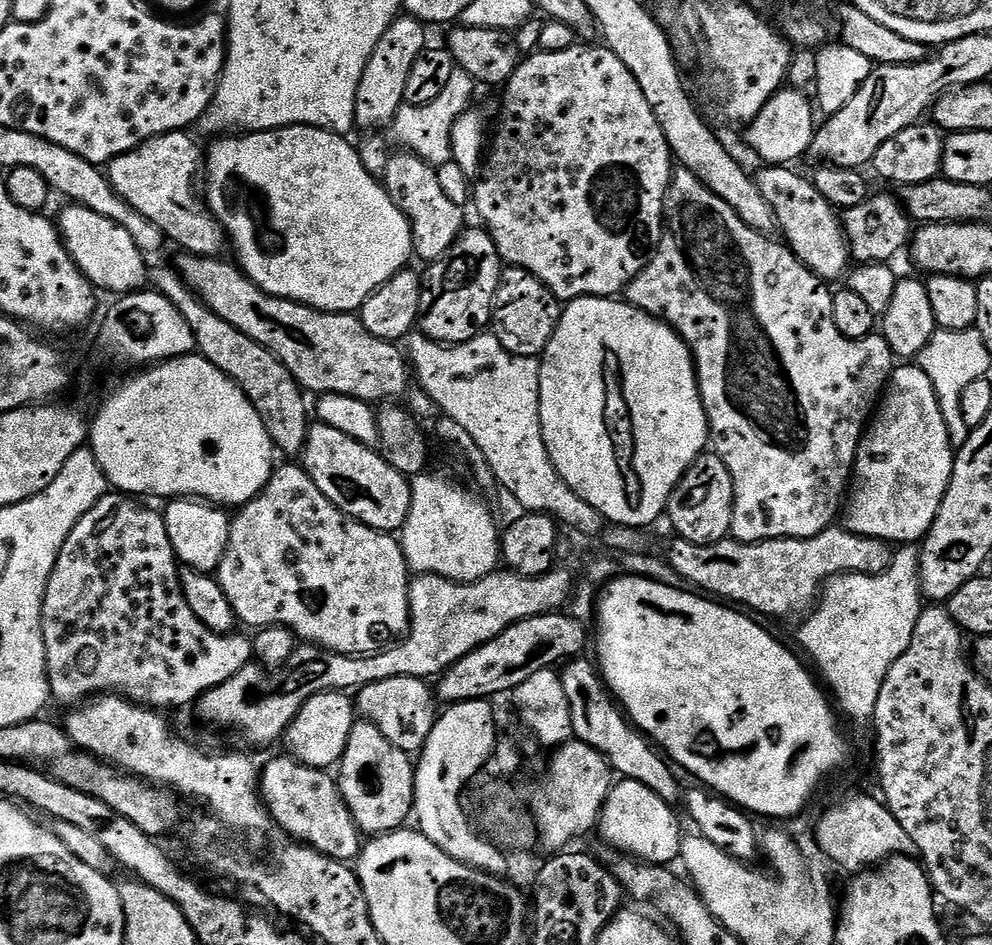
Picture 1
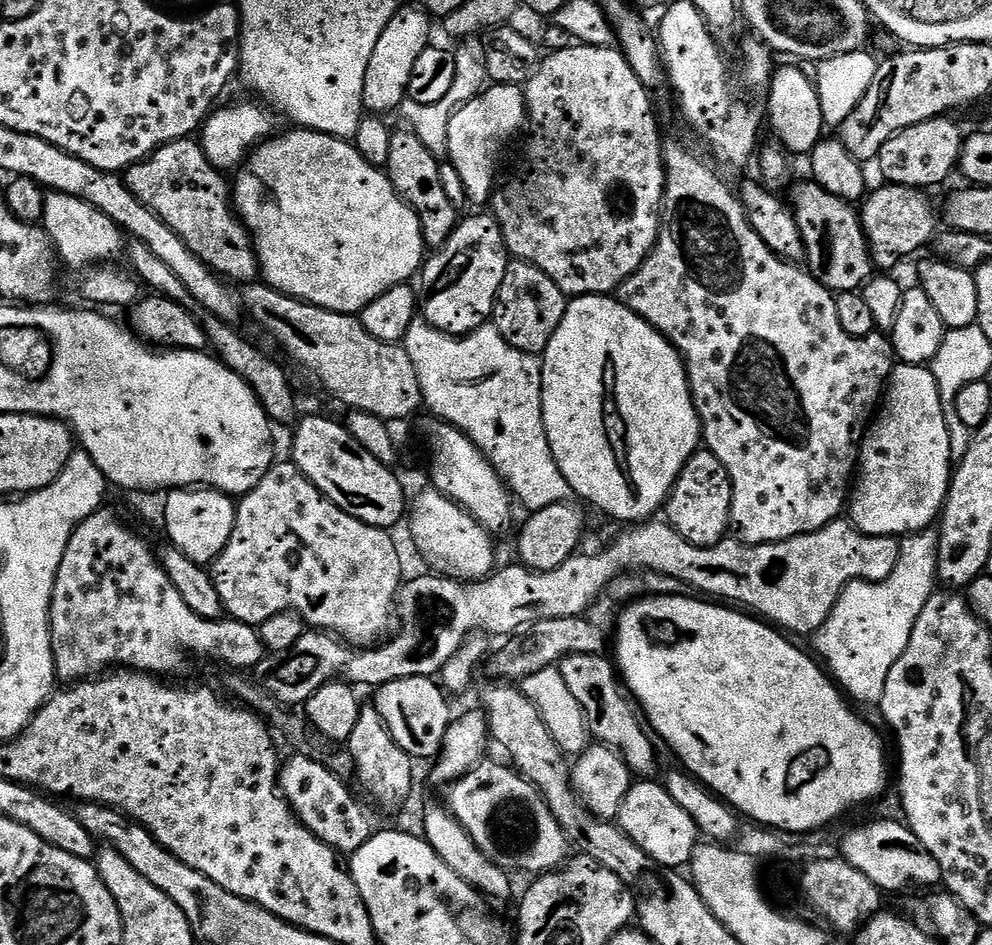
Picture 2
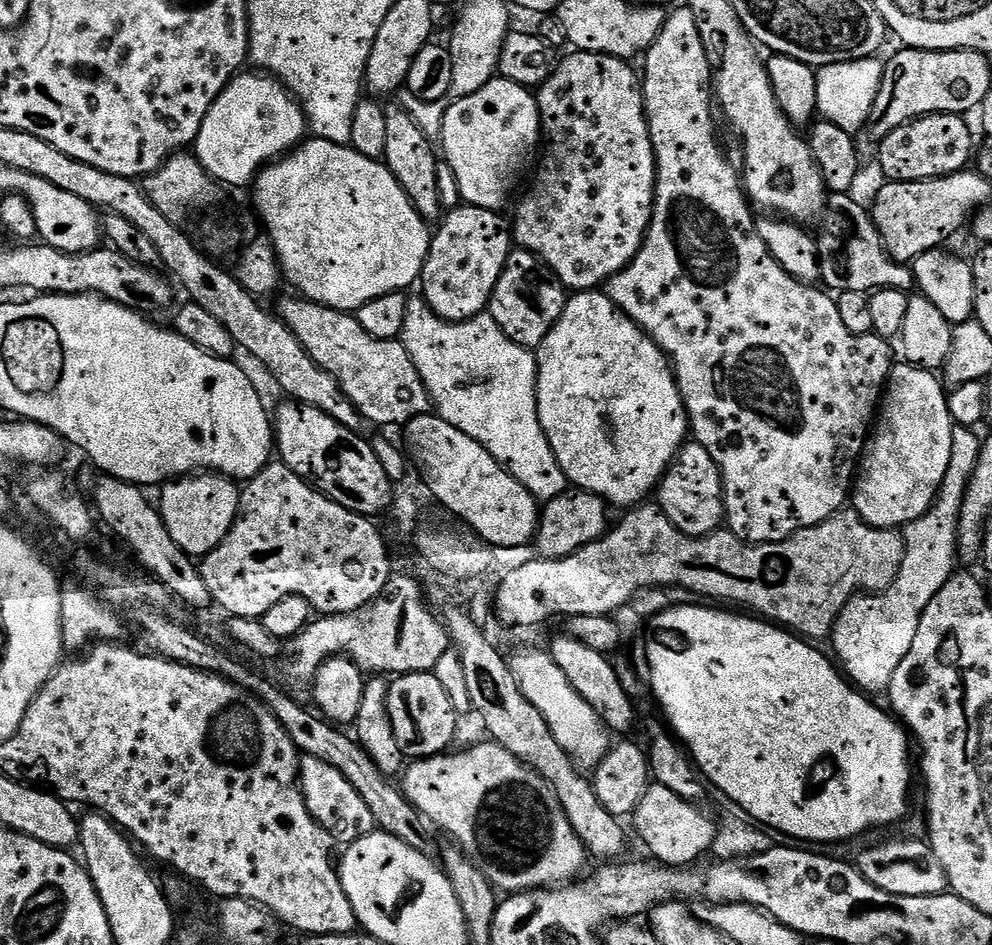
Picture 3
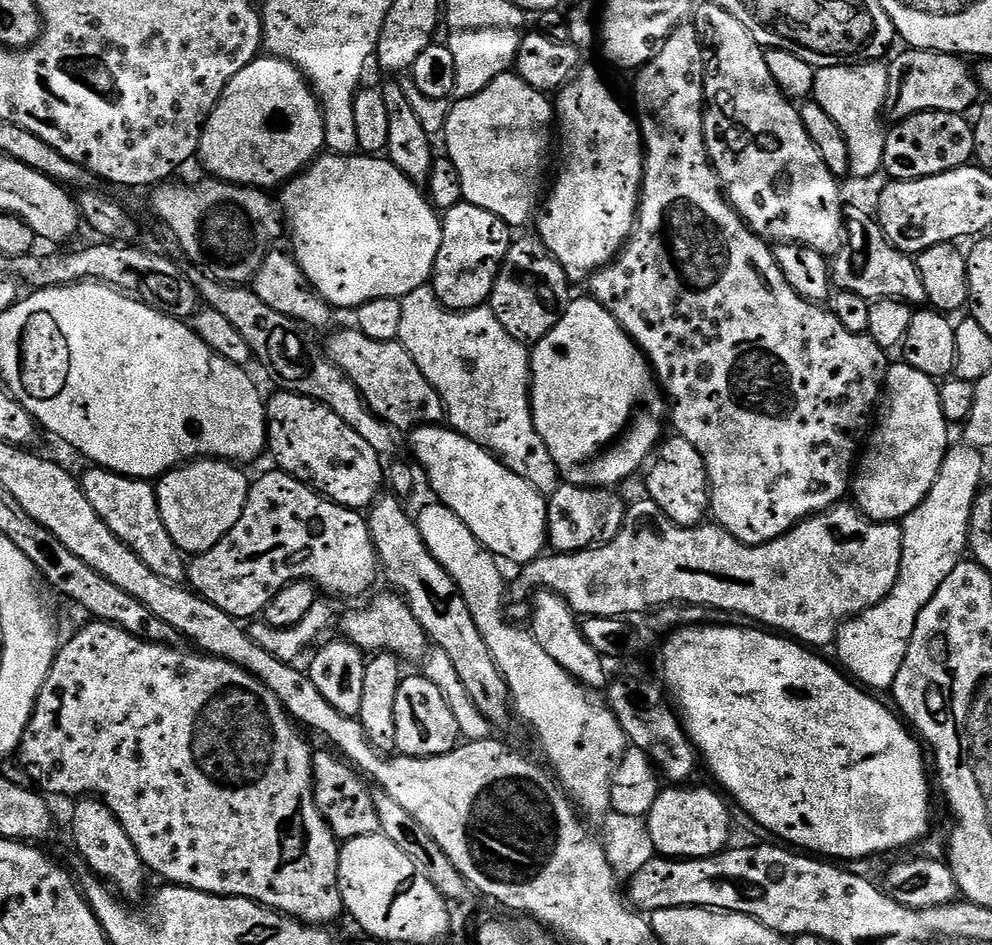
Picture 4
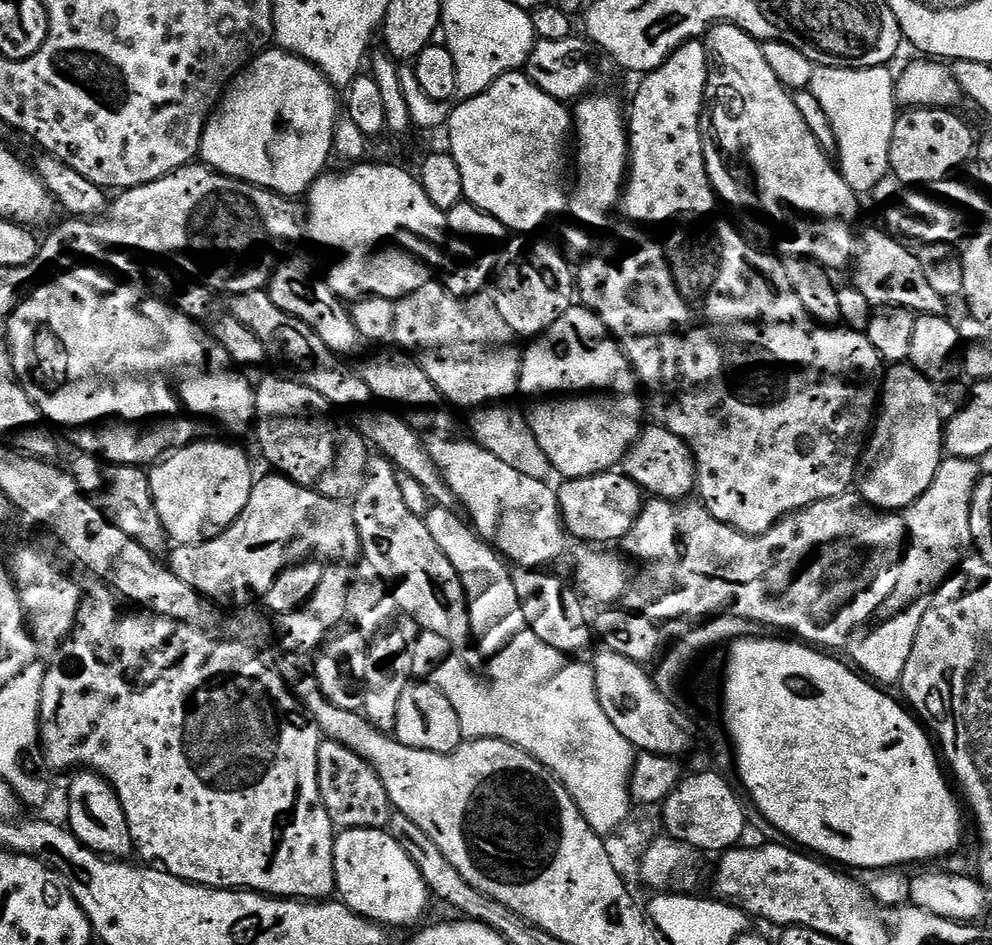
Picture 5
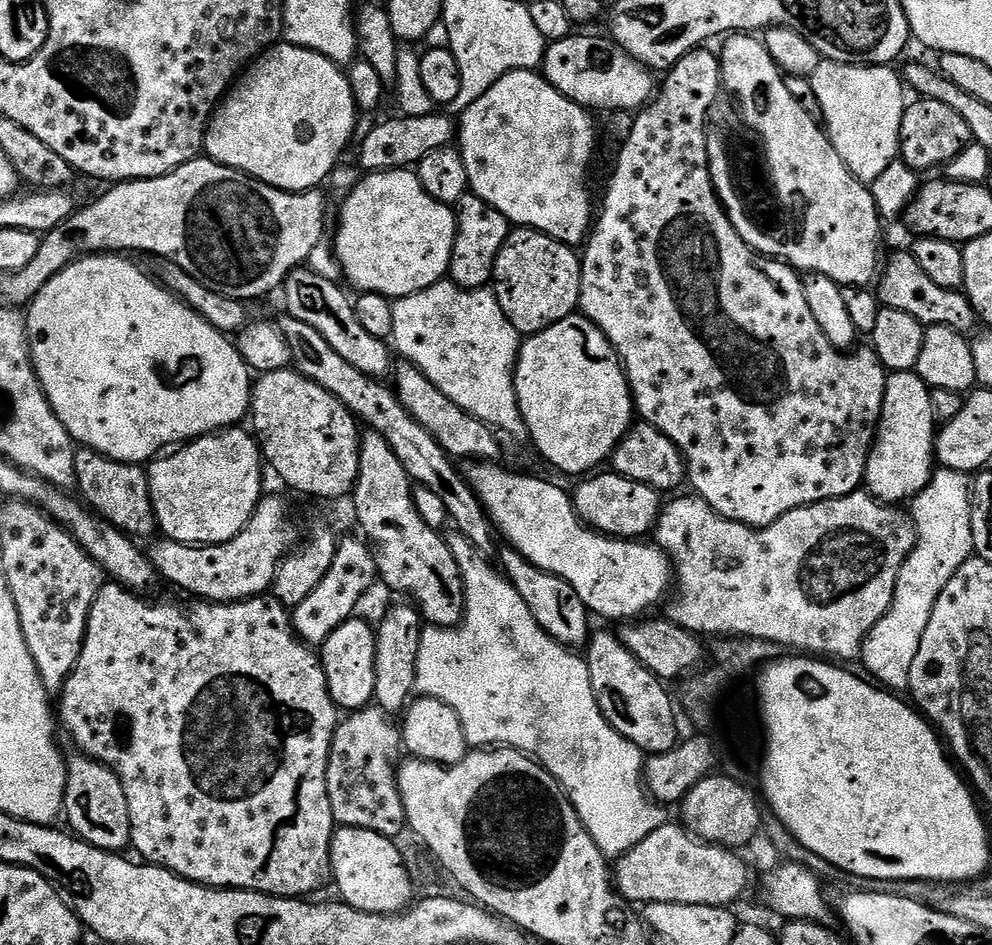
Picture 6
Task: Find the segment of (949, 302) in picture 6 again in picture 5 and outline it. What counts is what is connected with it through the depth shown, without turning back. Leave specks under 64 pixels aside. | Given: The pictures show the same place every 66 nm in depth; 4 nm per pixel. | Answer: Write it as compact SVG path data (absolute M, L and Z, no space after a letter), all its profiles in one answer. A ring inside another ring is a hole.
M883 227L880 228L868 228L864 236L862 232L862 239L858 244L858 259L854 264L856 273L850 280L851 287L862 290L866 302L870 302L873 309L905 308L922 316L945 315L946 297L937 294L930 287L926 273L922 271L919 255L915 251L911 252L907 243L901 242Z

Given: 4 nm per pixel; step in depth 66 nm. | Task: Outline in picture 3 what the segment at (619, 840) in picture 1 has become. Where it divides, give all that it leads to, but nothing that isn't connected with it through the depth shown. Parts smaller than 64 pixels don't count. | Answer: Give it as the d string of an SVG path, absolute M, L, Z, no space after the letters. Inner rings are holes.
M652 782L648 793L638 802L634 813L636 832L642 843L648 847L653 861L663 865L692 866L703 852L707 853L714 842L717 821L704 812L699 812L697 805L690 800L678 798L674 790Z

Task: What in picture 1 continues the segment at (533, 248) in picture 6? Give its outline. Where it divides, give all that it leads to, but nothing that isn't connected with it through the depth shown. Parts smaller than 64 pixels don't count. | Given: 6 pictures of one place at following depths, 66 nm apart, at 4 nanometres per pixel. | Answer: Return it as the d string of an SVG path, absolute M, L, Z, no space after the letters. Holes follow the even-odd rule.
M508 266L503 269L492 303L490 332L511 356L540 358L546 346L550 346L550 338L554 338L561 311L562 301L541 280L534 278L530 270Z

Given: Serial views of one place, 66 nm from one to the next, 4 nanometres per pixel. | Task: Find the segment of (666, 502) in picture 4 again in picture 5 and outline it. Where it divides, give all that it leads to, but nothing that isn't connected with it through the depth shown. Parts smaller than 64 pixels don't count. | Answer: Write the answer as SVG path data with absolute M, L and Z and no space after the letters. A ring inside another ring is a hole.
M659 426L645 427L639 439L629 449L622 461L622 471L629 476L649 497L657 500L684 502L697 491L696 459L688 448L687 442L670 434L670 430Z

